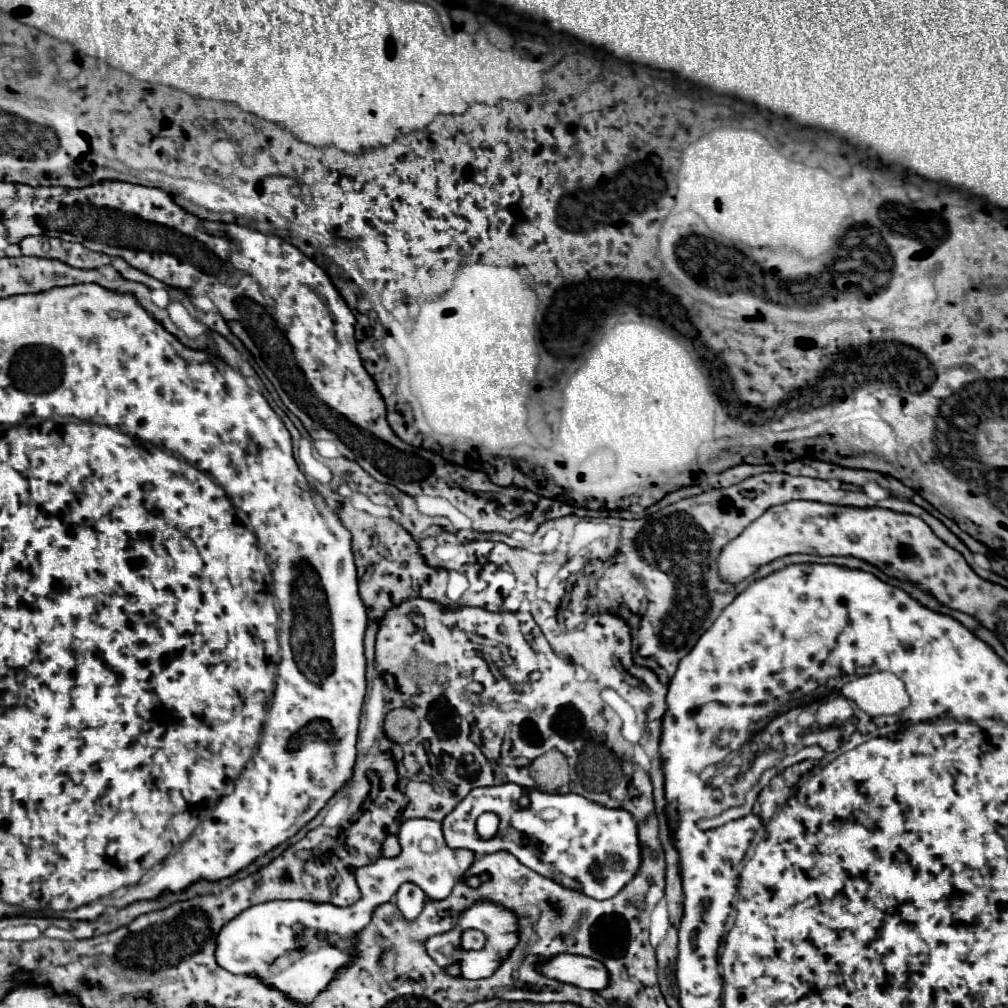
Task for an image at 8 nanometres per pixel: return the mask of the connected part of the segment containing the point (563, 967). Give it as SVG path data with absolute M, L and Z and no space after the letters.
M552 956L552 960L544 960L544 964L540 964L540 972L552 980L568 982L586 990L602 990L608 984L604 964L586 956Z

